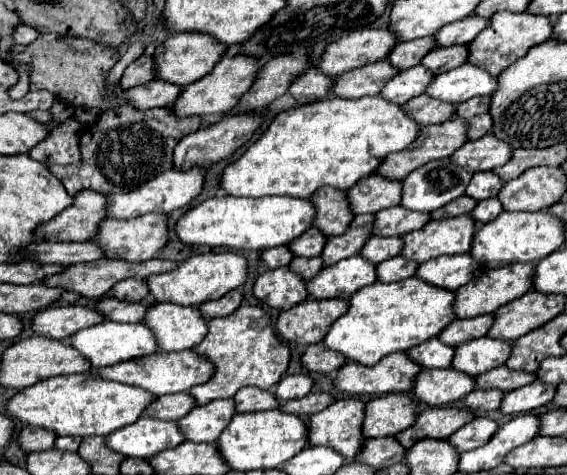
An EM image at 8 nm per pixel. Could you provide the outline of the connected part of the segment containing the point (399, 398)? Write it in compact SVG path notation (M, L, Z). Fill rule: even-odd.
M386 394L380 398L372 398L366 402L362 436L378 438L398 434L414 424L416 410L418 404L404 394Z

